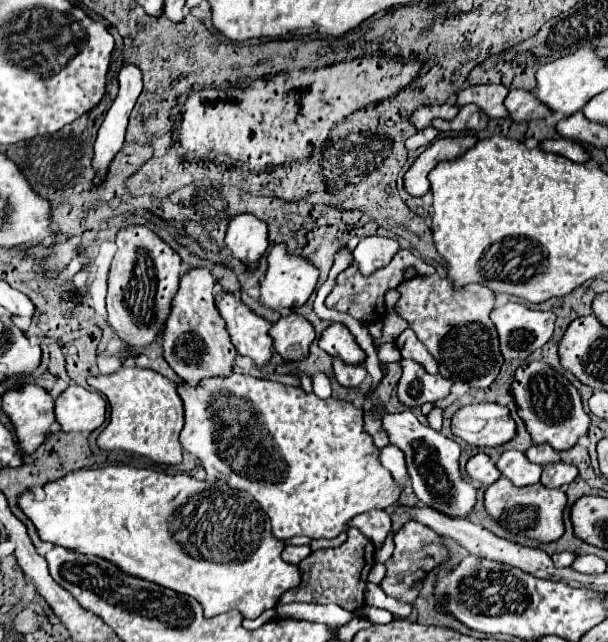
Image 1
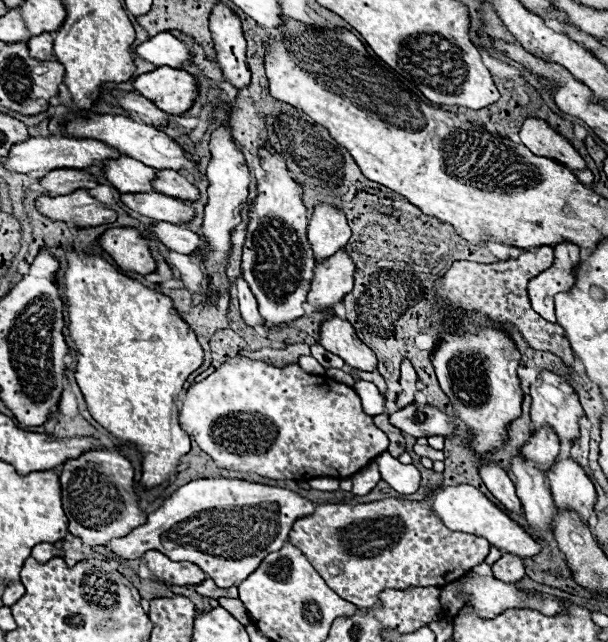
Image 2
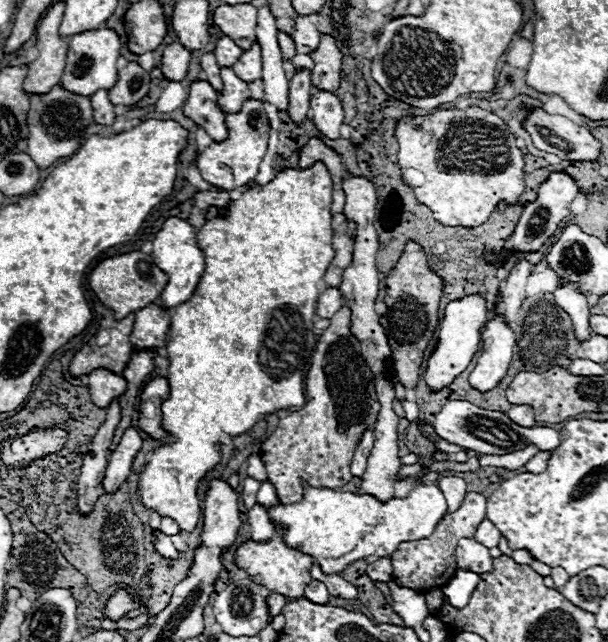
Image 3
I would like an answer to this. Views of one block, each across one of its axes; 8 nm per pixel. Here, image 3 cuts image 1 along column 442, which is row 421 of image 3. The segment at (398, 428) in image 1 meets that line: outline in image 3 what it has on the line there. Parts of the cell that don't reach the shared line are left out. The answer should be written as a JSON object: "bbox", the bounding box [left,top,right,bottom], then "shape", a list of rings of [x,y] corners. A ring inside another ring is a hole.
{"bbox":[434,400,560,454],"shape":[[[452,400],[442,406],[442,410],[436,414],[434,430],[440,438],[458,444],[462,448],[470,448],[478,454],[508,454],[512,450],[522,450],[528,444],[534,444],[540,452],[542,450],[554,450],[560,444],[560,434],[552,428],[522,428],[514,424],[504,412],[492,412],[476,408],[470,402],[464,400]]]}

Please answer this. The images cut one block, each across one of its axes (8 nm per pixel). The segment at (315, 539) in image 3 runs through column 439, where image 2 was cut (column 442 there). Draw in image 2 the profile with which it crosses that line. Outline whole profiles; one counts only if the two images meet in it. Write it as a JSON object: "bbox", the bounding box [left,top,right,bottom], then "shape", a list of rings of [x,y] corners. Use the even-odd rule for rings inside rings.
{"bbox":[426,484,540,558],"shape":[[[428,484],[426,490],[428,490],[428,498],[430,498],[430,510],[444,522],[444,526],[448,530],[482,536],[490,542],[490,546],[496,546],[498,550],[504,550],[504,552],[520,556],[520,558],[530,558],[540,552],[538,542],[526,530],[522,530],[514,520],[510,520],[508,514],[498,510],[478,488],[474,488],[470,484],[444,486],[444,488]]]}

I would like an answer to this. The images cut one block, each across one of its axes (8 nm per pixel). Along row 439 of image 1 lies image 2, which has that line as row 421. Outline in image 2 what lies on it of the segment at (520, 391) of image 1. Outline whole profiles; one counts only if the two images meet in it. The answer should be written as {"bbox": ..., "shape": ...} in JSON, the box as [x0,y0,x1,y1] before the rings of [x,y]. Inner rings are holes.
{"bbox":[530,370,584,450],"shape":[[[542,370],[536,378],[536,382],[532,382],[532,386],[530,386],[530,396],[532,396],[532,406],[530,406],[532,430],[538,430],[542,426],[552,428],[556,432],[560,444],[564,446],[564,450],[568,450],[568,446],[580,436],[578,420],[584,416],[584,410],[578,402],[578,396],[572,390],[572,386],[558,374]]]}

